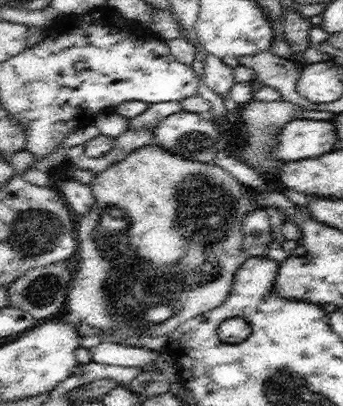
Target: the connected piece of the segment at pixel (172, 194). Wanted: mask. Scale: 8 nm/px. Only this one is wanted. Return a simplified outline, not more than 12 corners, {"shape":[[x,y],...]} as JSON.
{"shape":[[159,143],[99,174],[66,312],[104,341],[225,306],[251,187]]}

